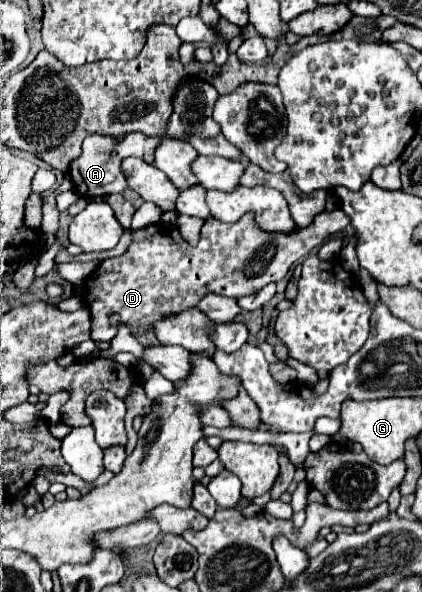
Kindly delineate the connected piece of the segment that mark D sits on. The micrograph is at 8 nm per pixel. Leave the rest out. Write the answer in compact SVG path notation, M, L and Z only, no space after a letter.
M336 208L334 212L318 214L316 222L312 222L308 230L298 228L296 234L264 234L260 228L256 228L252 214L248 214L248 218L240 218L240 222L236 224L224 224L216 218L210 218L202 226L202 236L196 246L182 242L180 232L176 230L174 224L160 222L154 226L146 226L142 230L134 230L128 250L118 258L108 258L100 262L94 274L90 274L82 284L82 300L88 306L92 318L92 340L110 342L116 336L118 328L110 322L112 314L118 314L118 322L124 326L152 330L158 320L194 308L210 292L220 296L230 296L234 300L256 294L266 284L280 282L296 262L306 258L316 246L320 246L324 240L328 240L348 224L350 218L340 208Z

